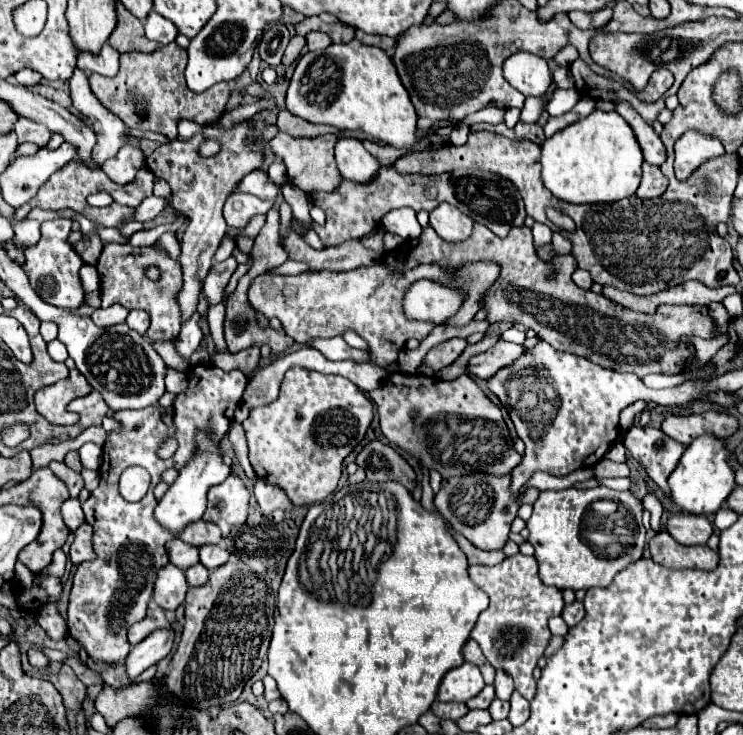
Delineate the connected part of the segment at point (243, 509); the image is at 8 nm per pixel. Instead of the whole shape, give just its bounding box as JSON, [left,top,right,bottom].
[202,471,250,537]

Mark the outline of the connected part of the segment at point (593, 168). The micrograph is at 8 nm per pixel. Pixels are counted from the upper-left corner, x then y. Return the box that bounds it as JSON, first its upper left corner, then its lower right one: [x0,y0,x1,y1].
[542,111,642,203]

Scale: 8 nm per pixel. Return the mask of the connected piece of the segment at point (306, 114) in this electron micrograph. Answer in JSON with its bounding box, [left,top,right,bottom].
[286,39,418,147]

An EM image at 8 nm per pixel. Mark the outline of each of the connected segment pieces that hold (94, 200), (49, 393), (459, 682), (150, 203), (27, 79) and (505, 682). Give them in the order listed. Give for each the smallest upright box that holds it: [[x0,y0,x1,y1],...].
[[86,191,114,207],[34,369,92,425],[438,663,484,701],[132,197,164,223],[16,69,40,87],[494,671,514,701]]

